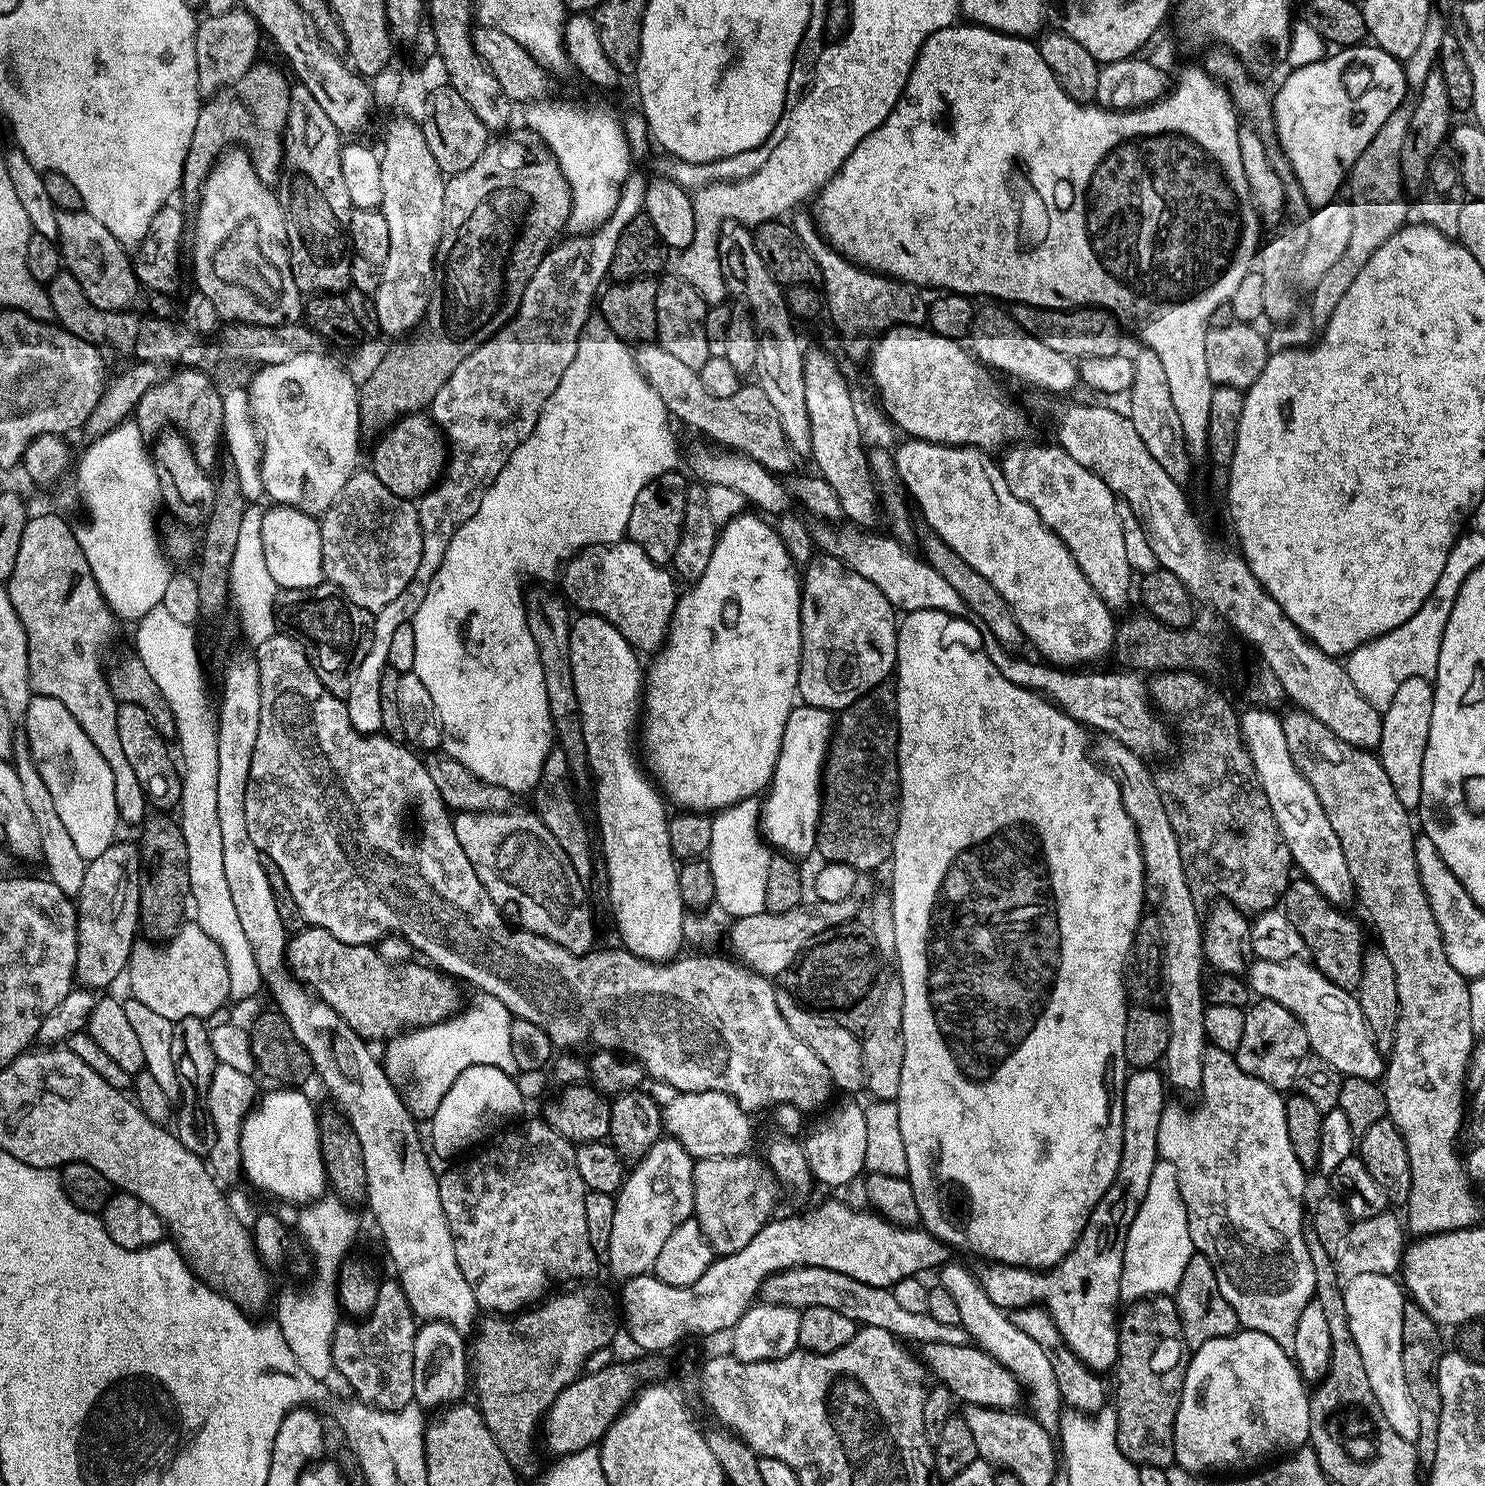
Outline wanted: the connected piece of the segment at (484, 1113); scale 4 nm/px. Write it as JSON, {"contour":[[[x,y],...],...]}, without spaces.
{"contour":[[[470,1066],[462,1070],[458,1078],[454,1078],[454,1086],[450,1086],[446,1098],[438,1102],[438,1110],[434,1110],[430,1117],[432,1146],[438,1155],[452,1156],[456,1148],[463,1146],[464,1140],[476,1140],[480,1132],[487,1130],[488,1116],[496,1116],[490,1128],[499,1133],[506,1125],[517,1119],[515,1116],[520,1112],[520,1105],[522,1099],[517,1077],[513,1073],[503,1072],[494,1066]]]}

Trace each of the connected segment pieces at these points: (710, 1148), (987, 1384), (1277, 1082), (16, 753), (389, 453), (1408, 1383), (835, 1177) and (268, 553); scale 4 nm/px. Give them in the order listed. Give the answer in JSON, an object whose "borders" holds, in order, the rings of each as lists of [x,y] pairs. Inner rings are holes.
{"borders":[[[[681,1092],[662,1108],[662,1128],[696,1160],[742,1156],[752,1144],[753,1117],[724,1092]]],[[[930,1342],[919,1345],[918,1355],[929,1373],[947,1387],[957,1401],[964,1400],[965,1405],[994,1409],[1016,1410],[1021,1407],[1022,1389],[1014,1374],[975,1343]]],[[[1260,1000],[1245,1011],[1242,1042],[1238,1042],[1238,1050],[1234,1055],[1238,1066],[1242,1066],[1246,1074],[1277,1090],[1292,1088],[1297,1083],[1300,1065],[1309,1052],[1306,1030],[1298,1022],[1296,1015],[1286,1010],[1286,1006],[1278,1006],[1278,1002],[1273,1000]]],[[[23,738],[14,740],[11,763],[16,765],[16,773],[21,782],[24,797],[34,814],[38,834],[42,837],[42,864],[48,867],[47,879],[53,880],[64,894],[75,898],[80,895],[87,863],[82,858],[82,854],[78,854],[70,833],[66,831],[66,825],[62,822],[57,808],[54,807],[54,798],[50,795],[50,789],[47,788],[46,781],[42,779],[42,774],[38,774],[38,766],[30,754],[27,740]]],[[[402,415],[380,432],[372,445],[371,472],[376,475],[378,482],[382,482],[382,486],[386,486],[386,490],[398,494],[404,500],[423,496],[443,477],[446,467],[446,444],[439,427],[433,424],[431,415]]],[[[1414,1302],[1405,1303],[1404,1318],[1398,1326],[1398,1332],[1400,1332],[1401,1342],[1404,1343],[1404,1348],[1402,1347],[1400,1352],[1402,1383],[1406,1386],[1406,1390],[1410,1390],[1410,1398],[1414,1398],[1414,1406],[1418,1410],[1418,1438],[1414,1441],[1416,1458],[1421,1465],[1431,1466],[1434,1462],[1434,1454],[1438,1454],[1438,1422],[1442,1422],[1442,1398],[1438,1390],[1438,1362],[1444,1357],[1446,1345],[1440,1337],[1441,1329]]],[[[844,1098],[837,1108],[829,1107],[824,1117],[807,1129],[808,1137],[803,1137],[806,1162],[812,1171],[813,1181],[840,1188],[848,1184],[859,1172],[865,1171],[866,1162],[866,1114],[865,1105],[859,1104],[856,1098]]],[[[288,505],[265,509],[262,520],[262,546],[272,578],[279,589],[308,589],[323,583],[322,538],[319,521]]]]}

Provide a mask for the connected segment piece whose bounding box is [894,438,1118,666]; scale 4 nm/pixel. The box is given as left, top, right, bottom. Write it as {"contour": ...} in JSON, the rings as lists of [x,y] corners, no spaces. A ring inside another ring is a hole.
{"contour":[[[911,438],[904,442],[894,452],[896,473],[915,507],[916,504],[920,507],[923,523],[938,534],[958,558],[974,566],[974,570],[998,590],[1012,609],[1012,617],[1024,631],[1027,643],[1032,643],[1041,652],[1039,655],[1053,666],[1092,666],[1095,660],[1108,656],[1116,642],[1118,625],[1116,620],[1112,621],[1113,609],[1098,598],[1094,586],[1086,582],[1086,574],[1078,570],[1078,562],[1074,562],[1070,550],[1041,522],[1039,514],[1022,502],[1022,498],[1014,498],[999,463],[992,461],[983,448],[932,444]]]}

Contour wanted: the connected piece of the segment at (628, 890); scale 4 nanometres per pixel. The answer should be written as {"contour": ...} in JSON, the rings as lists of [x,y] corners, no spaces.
{"contour":[[[584,614],[579,617],[581,620],[573,619],[571,621],[572,629],[570,630],[570,670],[574,670],[574,694],[578,694],[578,706],[580,707],[580,721],[582,722],[582,734],[586,742],[586,754],[588,755],[588,767],[594,781],[594,793],[596,792],[596,824],[598,829],[598,844],[604,847],[604,864],[602,860],[602,868],[608,871],[608,900],[612,903],[612,916],[616,919],[616,932],[620,935],[619,943],[628,951],[633,952],[638,958],[650,960],[654,964],[663,964],[671,962],[681,955],[682,949],[685,947],[686,941],[683,936],[683,920],[686,913],[684,903],[682,902],[682,894],[678,894],[678,878],[679,874],[678,861],[672,856],[670,848],[670,834],[668,833],[668,821],[670,819],[669,809],[666,807],[665,797],[659,788],[656,787],[651,775],[646,771],[645,765],[642,763],[641,757],[638,755],[638,736],[632,731],[637,731],[638,725],[642,720],[642,693],[644,690],[645,669],[640,668],[641,657],[636,649],[631,648],[626,642],[626,638],[622,638],[622,634],[618,634],[618,630],[614,626],[610,626],[610,622],[606,622],[601,616]]]}

